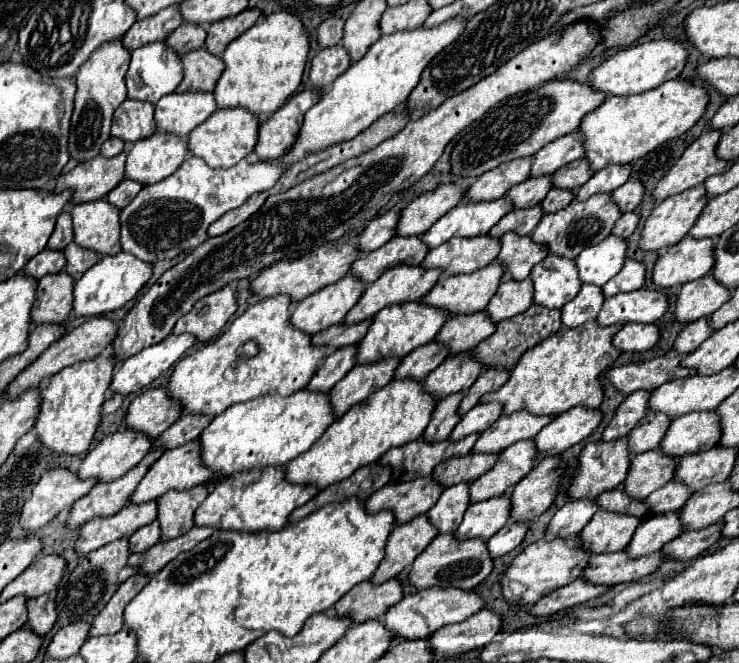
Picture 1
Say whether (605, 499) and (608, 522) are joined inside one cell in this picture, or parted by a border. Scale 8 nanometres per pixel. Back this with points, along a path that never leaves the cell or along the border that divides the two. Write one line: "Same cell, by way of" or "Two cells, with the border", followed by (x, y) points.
Two cells, with the border (599, 510), (614, 513), (620, 512), (625, 514), (632, 514), (633, 516), (642, 519)

